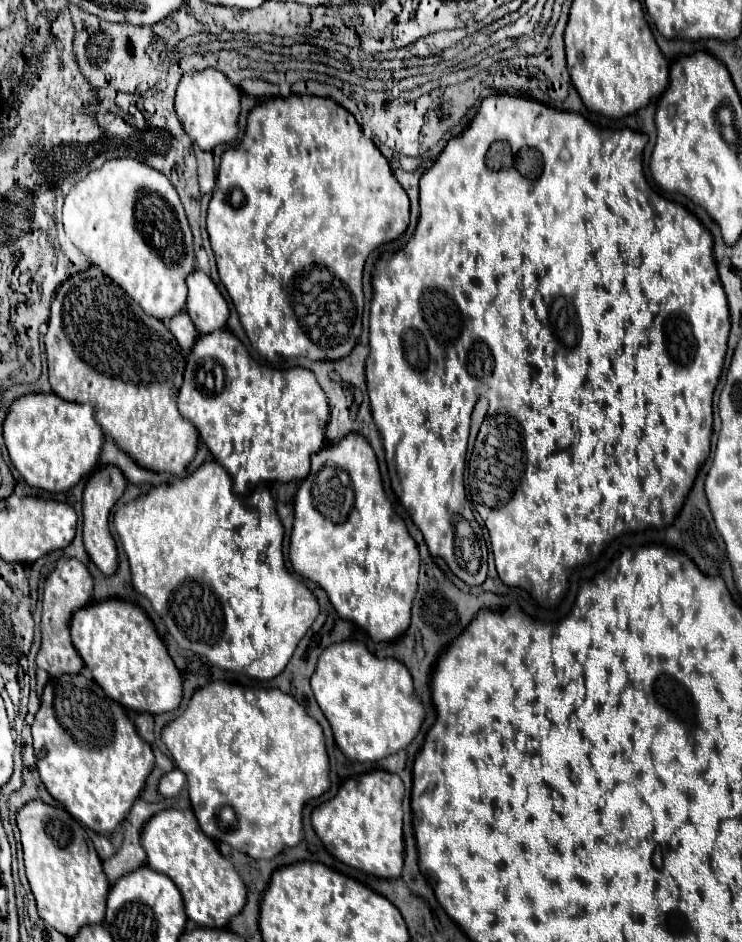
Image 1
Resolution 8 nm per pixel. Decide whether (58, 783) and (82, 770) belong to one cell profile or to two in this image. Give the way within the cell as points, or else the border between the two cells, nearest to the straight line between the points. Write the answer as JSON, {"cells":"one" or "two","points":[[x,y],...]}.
{"cells":"one","points":[[68,780]]}

